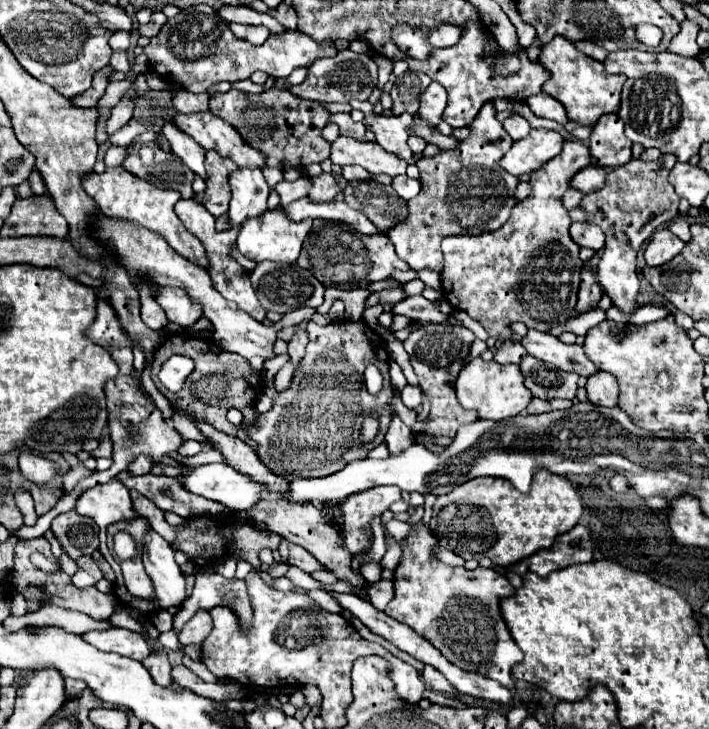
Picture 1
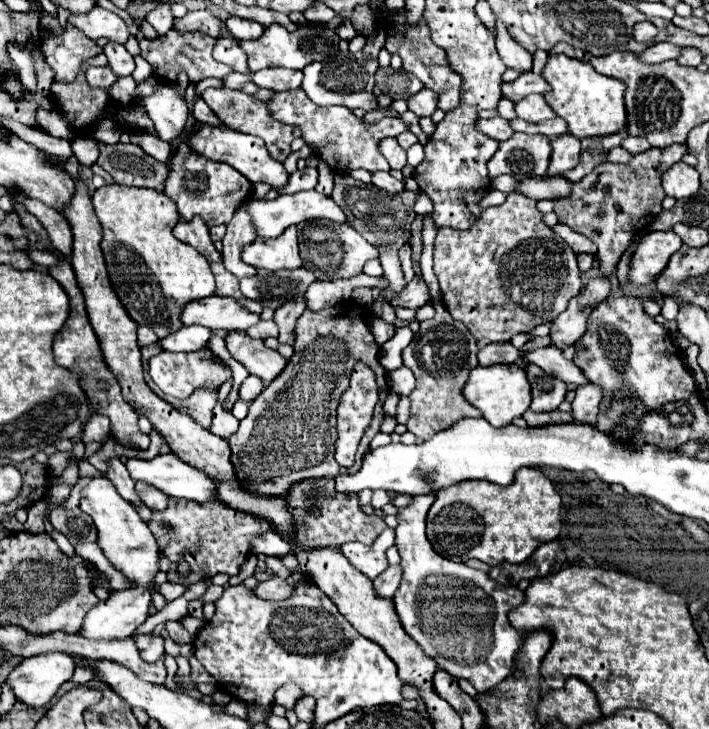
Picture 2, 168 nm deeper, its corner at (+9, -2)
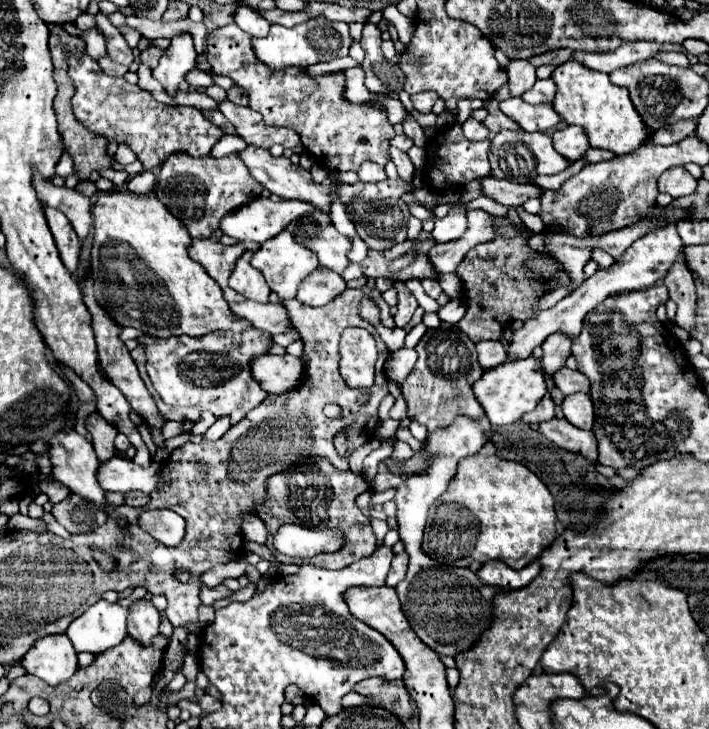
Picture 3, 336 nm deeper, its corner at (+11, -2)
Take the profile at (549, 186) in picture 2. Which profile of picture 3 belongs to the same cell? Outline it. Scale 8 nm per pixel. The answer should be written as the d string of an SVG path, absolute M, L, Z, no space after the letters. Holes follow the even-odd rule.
M486 176L480 180L482 194L492 198L502 206L520 206L530 198L538 198L542 190L534 184L514 184L510 180L498 180L494 176Z

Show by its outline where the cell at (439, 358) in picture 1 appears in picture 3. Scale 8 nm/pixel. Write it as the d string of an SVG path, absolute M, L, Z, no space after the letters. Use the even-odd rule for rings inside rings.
M442 324L440 330L428 330L428 334L418 342L416 350L418 362L402 384L410 420L420 422L428 428L428 432L434 432L436 428L450 426L456 416L470 416L474 420L484 416L484 410L472 392L472 384L480 374L484 374L484 370L476 360L474 342L466 334L462 334L456 326ZM436 332L450 332L450 336ZM444 336L448 338L444 340Z

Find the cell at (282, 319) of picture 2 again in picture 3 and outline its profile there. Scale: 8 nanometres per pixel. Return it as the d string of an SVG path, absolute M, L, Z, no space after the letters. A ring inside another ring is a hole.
M320 266L316 268L316 272L306 276L306 280L302 280L296 298L310 306L324 306L344 290L346 290L346 282L342 280L342 276Z

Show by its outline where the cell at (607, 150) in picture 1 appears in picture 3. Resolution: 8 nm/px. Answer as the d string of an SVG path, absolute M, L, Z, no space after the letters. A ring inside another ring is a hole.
M576 160L572 166L568 166L564 172L558 174L550 174L550 176L536 176L532 180L532 184L536 184L542 190L558 190L562 186L564 180L568 180L570 176L574 176L578 170L582 170L586 166L586 160Z

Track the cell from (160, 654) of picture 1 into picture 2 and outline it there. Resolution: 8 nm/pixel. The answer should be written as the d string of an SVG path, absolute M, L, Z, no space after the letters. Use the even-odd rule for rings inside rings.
M144 634L144 636L134 636L136 646L140 650L140 656L144 662L152 664L158 658L162 658L164 654L164 640L162 636L152 636L152 634Z

